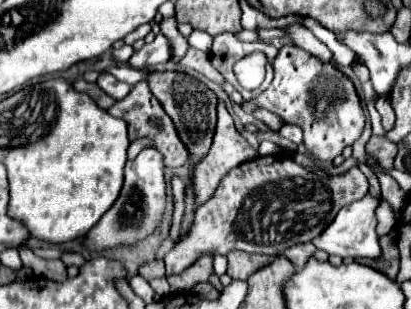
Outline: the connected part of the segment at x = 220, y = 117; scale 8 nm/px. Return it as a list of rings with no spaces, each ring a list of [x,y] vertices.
[[[219,100],[219,104],[217,104],[217,128],[215,128],[215,136],[213,136],[213,146],[211,146],[207,158],[203,162],[199,162],[199,166],[195,168],[195,182],[193,182],[193,186],[195,186],[197,206],[201,206],[207,198],[211,198],[211,194],[215,192],[215,186],[219,186],[219,182],[221,182],[223,174],[227,174],[227,170],[231,170],[235,166],[241,166],[243,162],[249,162],[255,156],[257,156],[257,150],[253,150],[249,146],[249,142],[237,132],[231,114],[227,112],[225,104]]]

